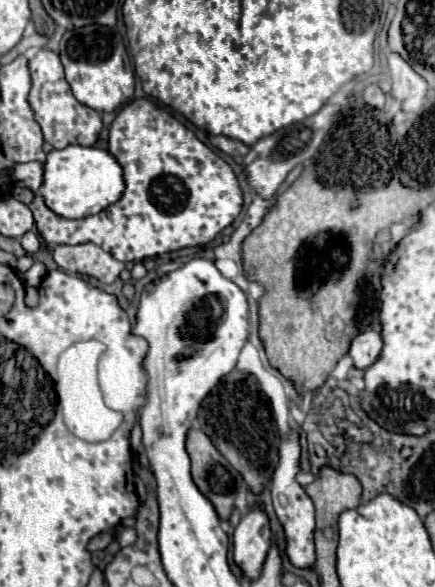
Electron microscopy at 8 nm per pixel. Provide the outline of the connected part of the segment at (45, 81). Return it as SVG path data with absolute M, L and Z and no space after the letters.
M42 49L32 61L32 91L30 91L30 105L36 113L36 121L42 127L44 139L54 149L64 149L68 145L94 145L102 131L102 117L98 111L90 109L88 105L82 105L72 95L72 89L64 77L64 67L52 49Z

